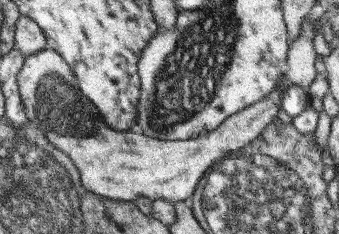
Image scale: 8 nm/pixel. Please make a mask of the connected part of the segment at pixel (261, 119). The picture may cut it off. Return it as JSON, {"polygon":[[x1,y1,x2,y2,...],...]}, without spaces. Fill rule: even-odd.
{"polygon":[[304,19,297,38,293,40,289,38,289,56,287,56,285,69,281,74,281,83,277,83,279,87,274,87,267,97,263,97,245,110,230,116,219,128,203,133,194,139,184,141,163,140,147,136,137,129,131,132,117,132,117,130,109,128,109,124,105,122,99,108,79,88,79,82,77,82,77,76,75,76,73,68,67,64,67,60,63,58,62,54,51,48,26,56,25,64,19,73,21,98,23,98,28,118,46,134,47,138,61,152,65,152,77,164,81,178,83,178,83,186,87,190,118,201,136,201,141,196,147,196,153,201,169,200,169,202,175,204,189,198,197,190,202,177,209,172,216,161,225,159,229,152,239,151,241,148,249,146,251,141,258,138,266,130,267,124,273,122,273,118,277,118,281,94,291,84,304,90,311,84,316,75,313,62,317,58,317,54,313,51,314,32,311,28,310,23]]}

